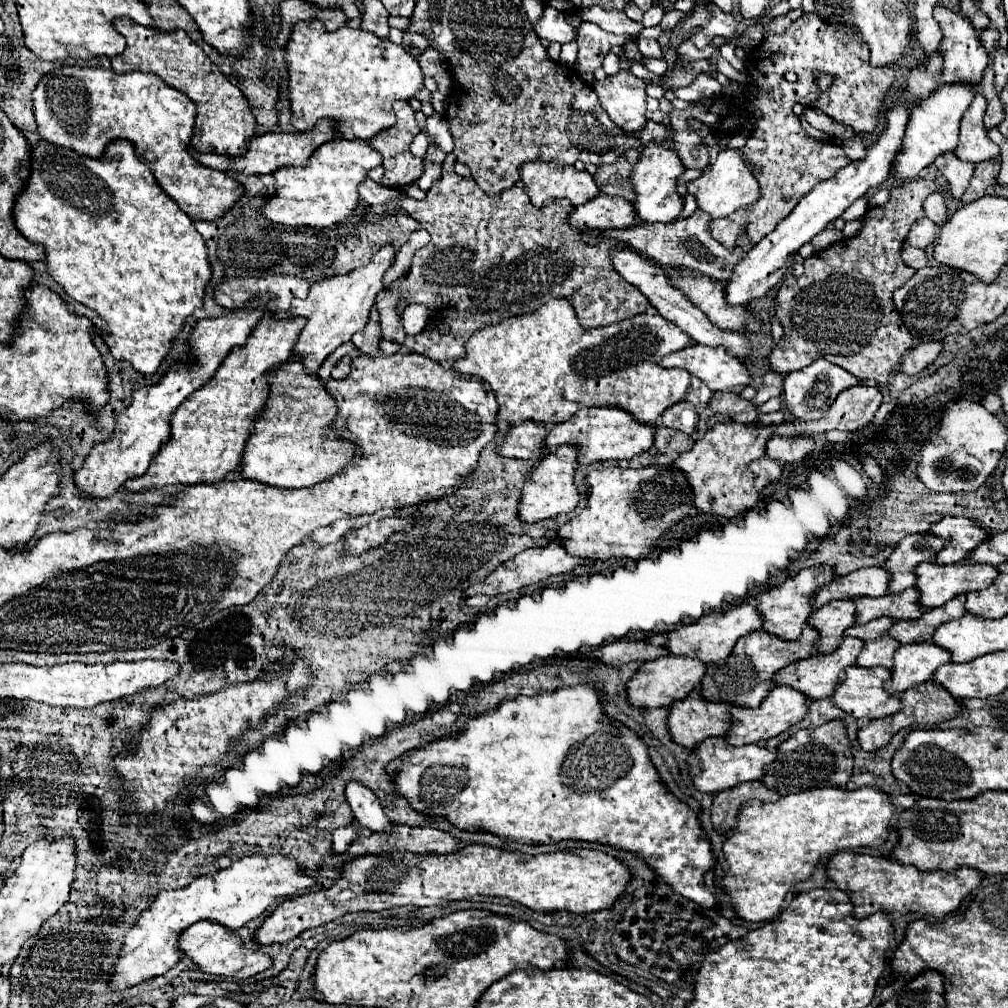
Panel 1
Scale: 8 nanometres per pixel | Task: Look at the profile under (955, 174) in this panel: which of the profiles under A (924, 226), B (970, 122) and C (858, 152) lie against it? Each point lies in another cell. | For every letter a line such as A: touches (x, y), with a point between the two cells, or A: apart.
A: apart
B: touches (962, 160)
C: apart

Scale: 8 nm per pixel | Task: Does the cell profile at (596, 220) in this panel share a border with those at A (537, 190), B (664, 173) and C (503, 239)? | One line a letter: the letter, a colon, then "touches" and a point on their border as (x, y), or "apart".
A: touches (587, 201)
B: touches (634, 210)
C: touches (570, 225)

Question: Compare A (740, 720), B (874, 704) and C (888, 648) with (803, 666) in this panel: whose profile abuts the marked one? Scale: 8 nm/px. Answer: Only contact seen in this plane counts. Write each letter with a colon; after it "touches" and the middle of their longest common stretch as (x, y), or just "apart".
A: touches (795, 690)
B: touches (841, 679)
C: touches (861, 647)

